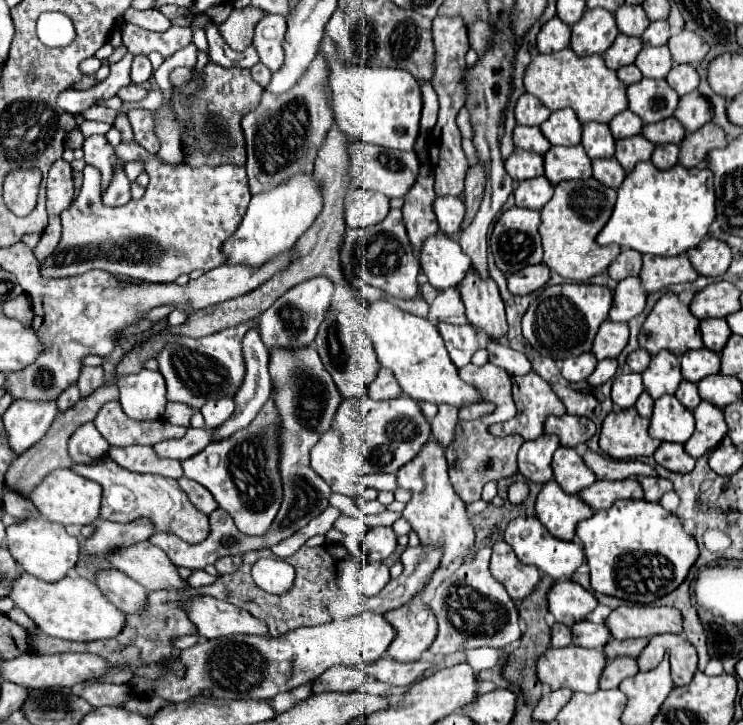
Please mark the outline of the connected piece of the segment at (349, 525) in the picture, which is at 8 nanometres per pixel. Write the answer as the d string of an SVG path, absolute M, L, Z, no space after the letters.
M341 518L339 522L337 522L337 528L343 532L343 534L347 534L347 536L351 536L351 538L355 538L359 544L363 542L363 534L365 534L365 524L361 522L361 520L355 520L355 518Z

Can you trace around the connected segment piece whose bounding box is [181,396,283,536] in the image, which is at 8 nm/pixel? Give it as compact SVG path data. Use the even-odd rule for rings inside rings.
M273 396L237 436L211 442L203 452L181 462L185 476L205 486L219 508L227 510L235 526L243 534L261 536L269 530L283 500L283 484L279 474L279 410L275 410Z

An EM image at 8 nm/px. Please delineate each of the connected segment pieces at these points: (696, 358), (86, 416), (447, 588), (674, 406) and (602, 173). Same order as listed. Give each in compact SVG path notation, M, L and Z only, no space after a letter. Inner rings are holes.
M707 348L689 350L681 358L681 374L689 382L699 382L705 376L719 374L719 356Z
M113 380L109 386L101 386L101 388L95 390L91 396L81 398L81 400L77 402L77 406L73 406L73 408L69 408L67 412L59 414L59 416L55 418L55 422L51 424L49 432L41 438L41 442L37 442L33 448L29 448L25 454L17 456L17 458L11 462L11 466L9 466L7 474L5 474L5 486L7 486L9 490L17 492L17 494L29 496L29 492L31 492L49 472L53 472L53 470L57 470L57 468L69 468L69 466L71 466L71 458L69 458L69 454L67 454L67 442L69 442L71 434L73 434L79 426L83 426L83 424L87 424L87 422L93 422L95 416L97 416L97 412L101 410L101 406L103 406L105 402L117 400L117 398L119 398L119 392L117 392L115 380Z
M481 548L471 560L465 560L465 564L461 564L461 568L447 580L443 580L441 586L435 590L435 596L429 606L437 616L439 634L437 640L431 644L429 652L445 656L457 650L471 650L479 646L505 648L507 644L521 638L517 608L509 598L505 586L491 576L489 558L491 548Z
M663 396L655 400L649 434L661 442L685 444L695 430L695 418L675 396Z
M615 158L611 160L593 160L593 176L603 182L605 186L611 188L619 188L627 176L627 172L619 166L619 162L615 162Z

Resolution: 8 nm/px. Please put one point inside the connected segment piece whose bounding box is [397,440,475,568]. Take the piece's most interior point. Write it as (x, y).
(437, 515)

